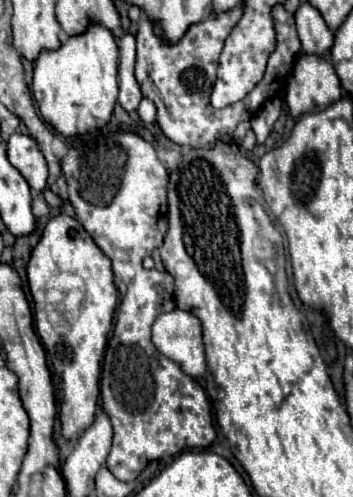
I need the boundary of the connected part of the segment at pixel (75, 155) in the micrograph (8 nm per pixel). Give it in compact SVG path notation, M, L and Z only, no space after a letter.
M95 132L77 138L67 154L61 158L61 170L67 178L67 194L73 204L75 216L83 228L91 234L95 244L111 258L113 272L127 284L127 294L119 304L119 314L115 322L113 336L109 340L103 376L101 376L101 404L109 410L113 424L113 448L107 458L107 468L117 480L135 480L143 468L161 458L177 456L187 448L209 448L215 440L215 430L211 426L211 406L205 390L199 382L183 374L181 366L161 356L151 342L151 326L163 308L175 308L175 282L167 272L145 270L143 258L163 244L167 232L167 170L159 162L157 152L151 142L143 140L135 132Z

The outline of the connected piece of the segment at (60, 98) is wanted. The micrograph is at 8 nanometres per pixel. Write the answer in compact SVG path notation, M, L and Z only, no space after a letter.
M91 22L85 32L69 36L57 50L41 50L33 68L31 92L39 110L63 136L85 134L109 122L117 102L117 58L119 48L113 32Z

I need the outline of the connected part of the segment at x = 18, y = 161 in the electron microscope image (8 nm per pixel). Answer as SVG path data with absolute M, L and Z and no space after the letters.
M13 134L7 142L9 162L25 176L33 190L43 190L47 184L47 162L31 136Z

